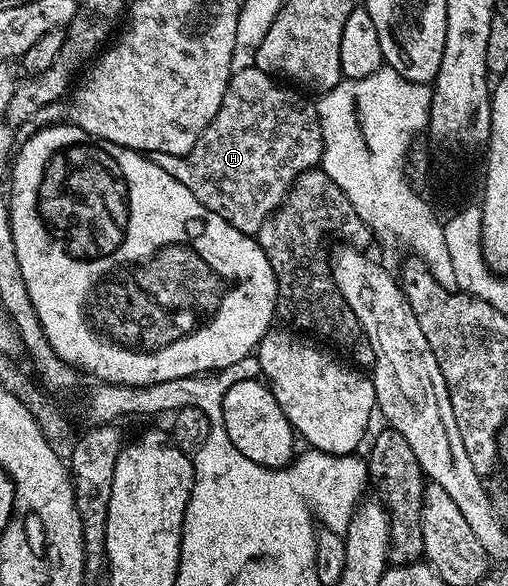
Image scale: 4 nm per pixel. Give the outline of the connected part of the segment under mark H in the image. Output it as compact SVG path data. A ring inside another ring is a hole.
M255 65L234 71L217 116L190 152L153 155L155 163L173 180L181 180L209 212L217 212L221 220L233 224L242 234L258 235L263 221L282 204L297 176L316 169L323 161L318 109L307 106L302 93L283 86Z

